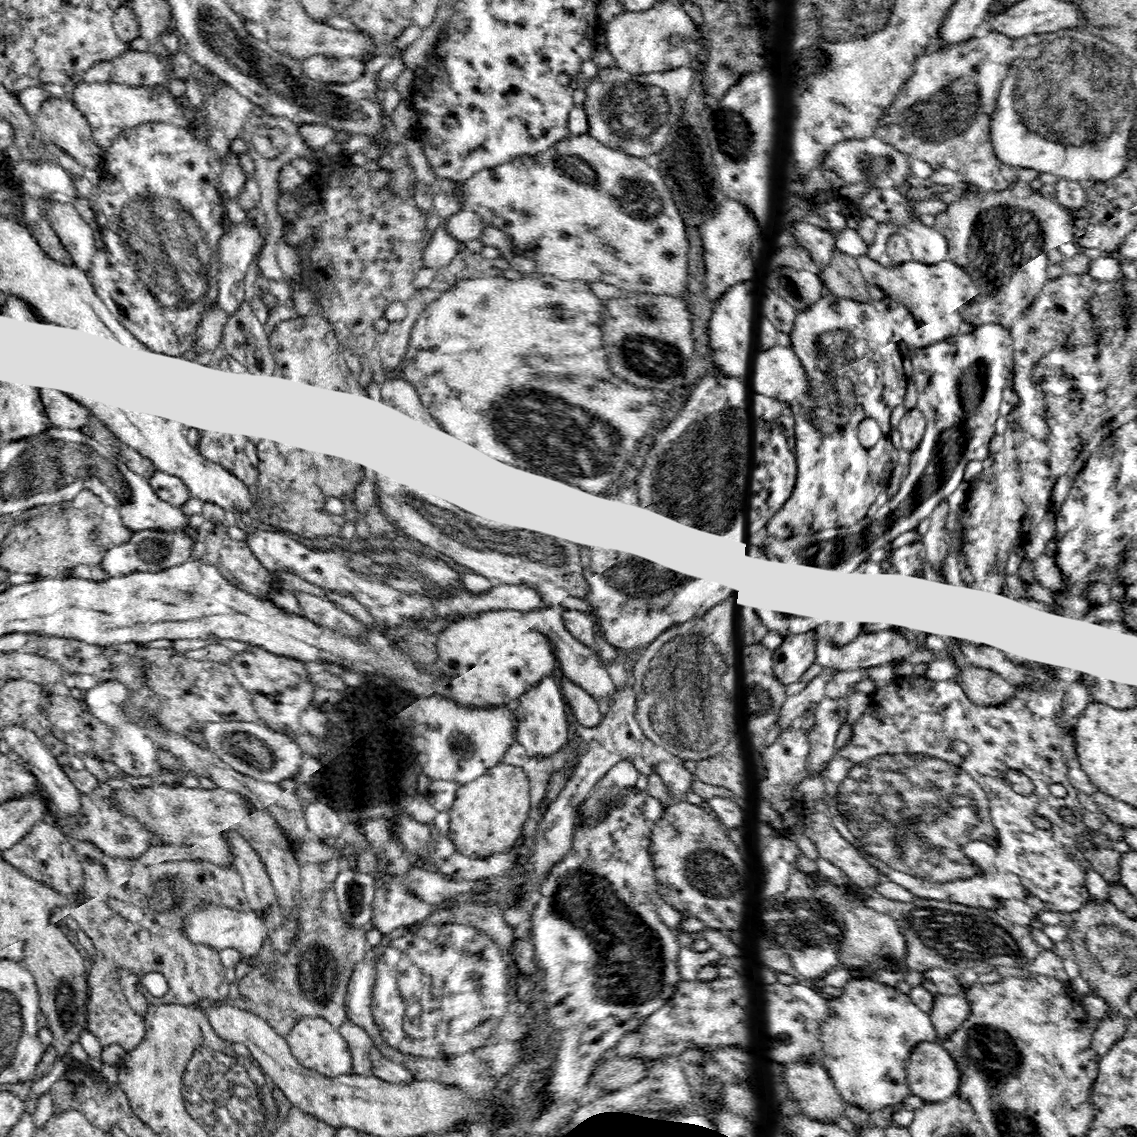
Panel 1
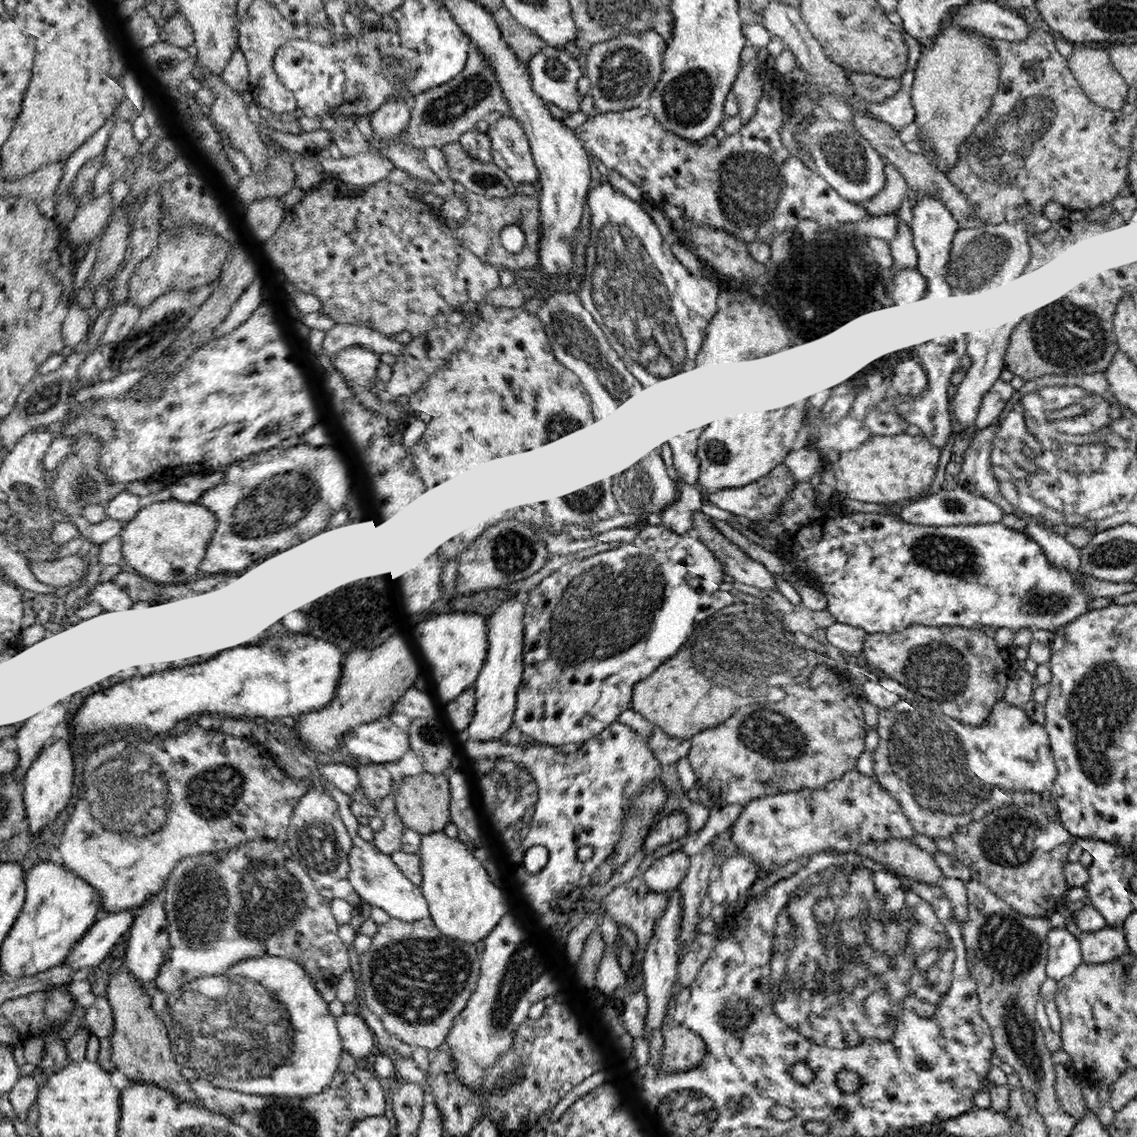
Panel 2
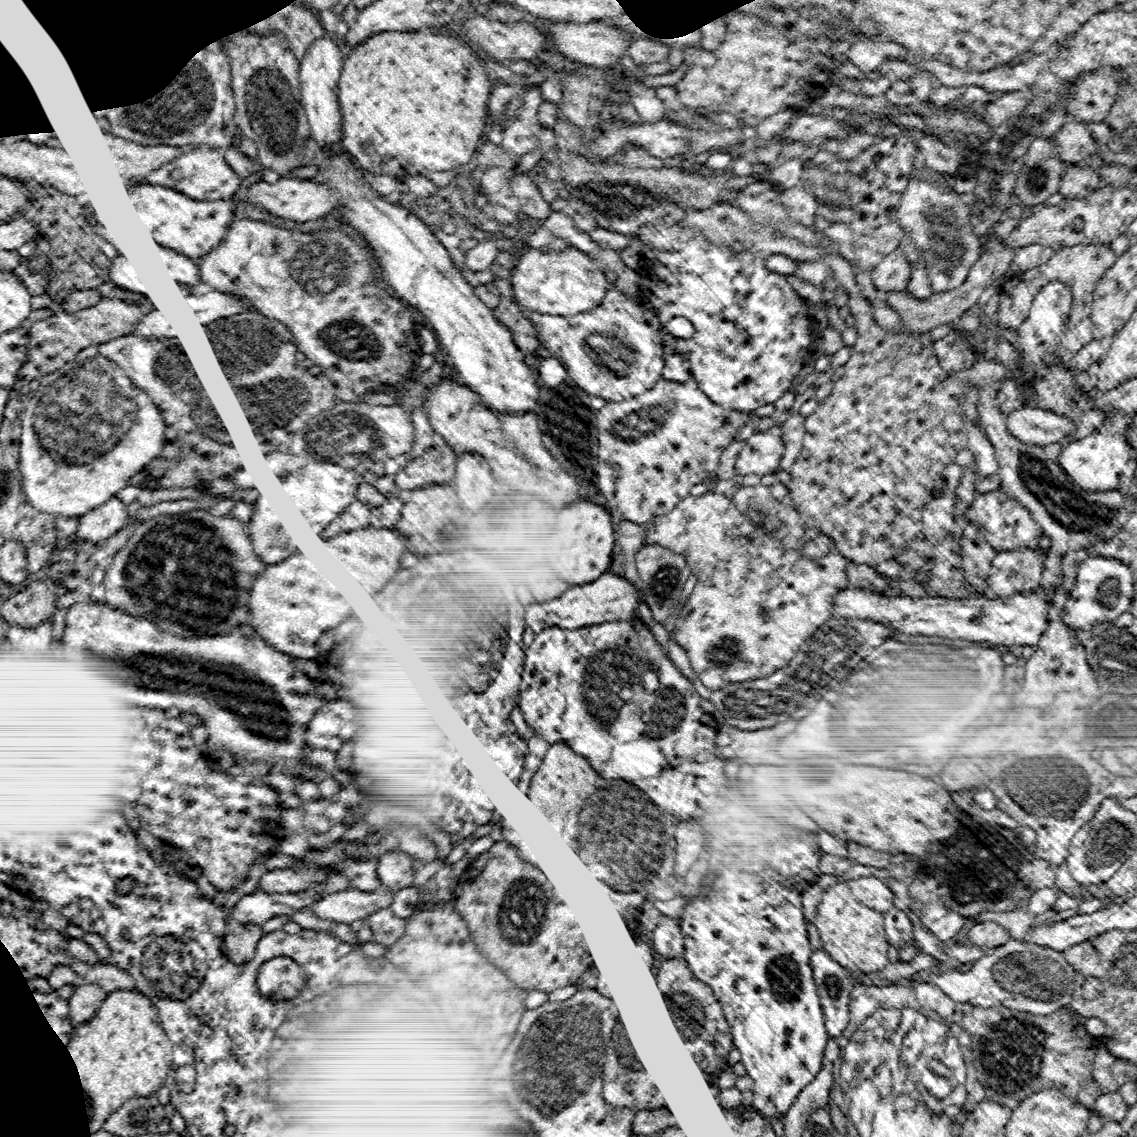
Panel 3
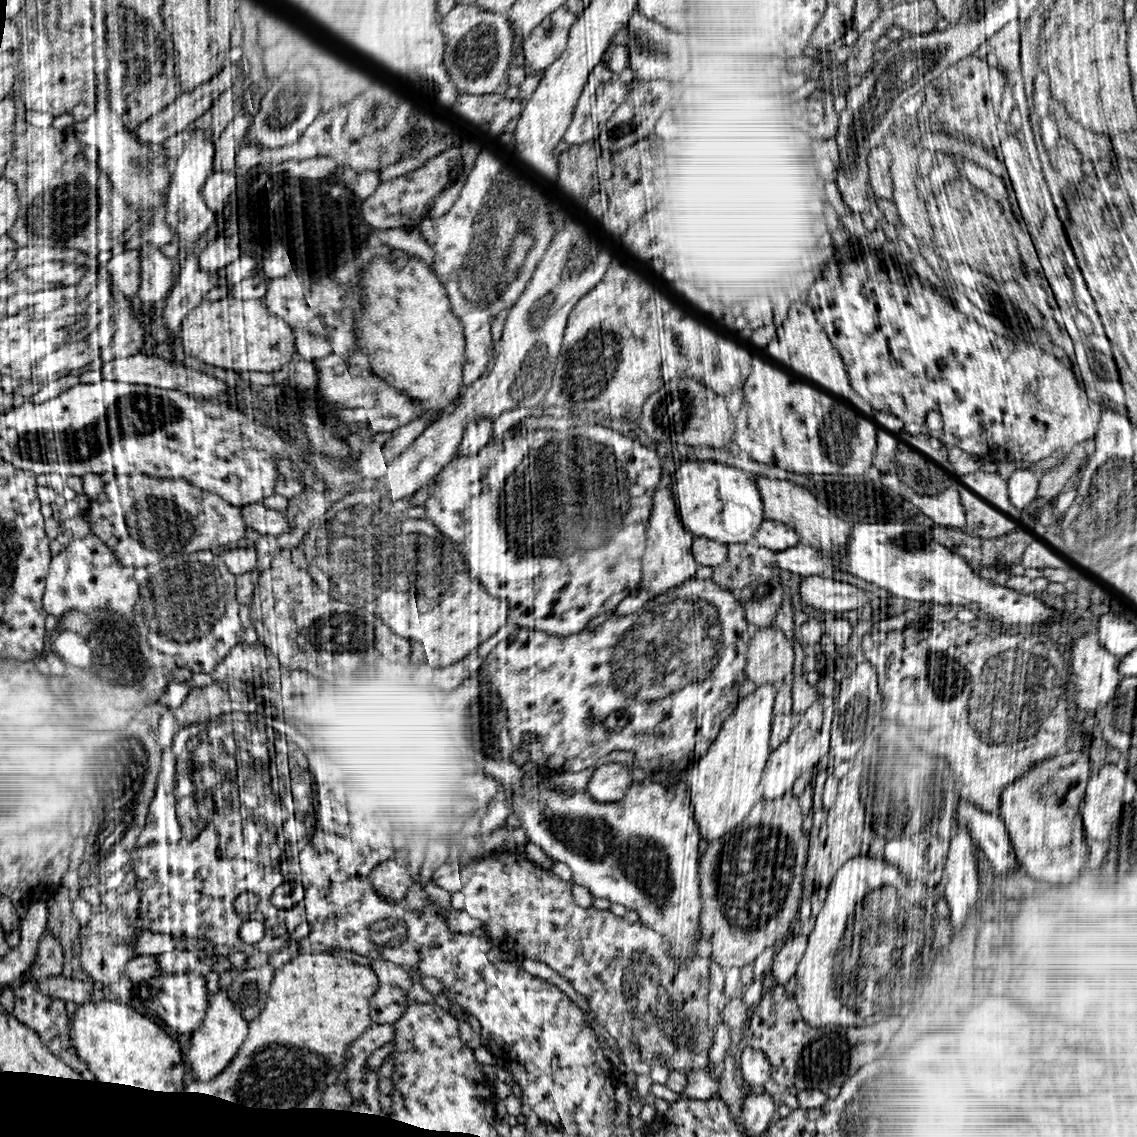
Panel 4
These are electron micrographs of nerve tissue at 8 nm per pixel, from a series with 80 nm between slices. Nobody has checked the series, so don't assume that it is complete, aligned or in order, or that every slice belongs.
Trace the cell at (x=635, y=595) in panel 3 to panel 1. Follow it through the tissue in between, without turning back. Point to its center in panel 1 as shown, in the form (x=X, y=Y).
(x=782, y=375)

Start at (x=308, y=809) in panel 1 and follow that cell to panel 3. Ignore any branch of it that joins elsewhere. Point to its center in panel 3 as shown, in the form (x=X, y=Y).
(x=987, y=935)

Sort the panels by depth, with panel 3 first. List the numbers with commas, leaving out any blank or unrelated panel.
3, 2, 4, 1

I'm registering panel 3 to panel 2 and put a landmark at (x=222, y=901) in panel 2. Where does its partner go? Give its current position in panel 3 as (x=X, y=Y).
(x=239, y=365)

